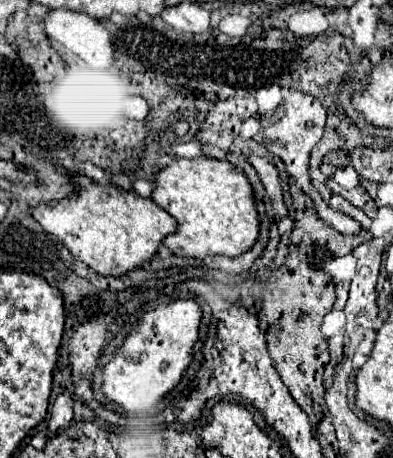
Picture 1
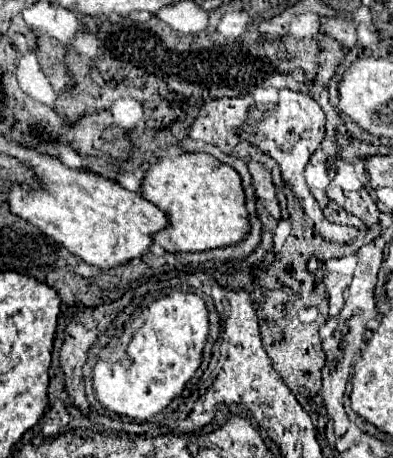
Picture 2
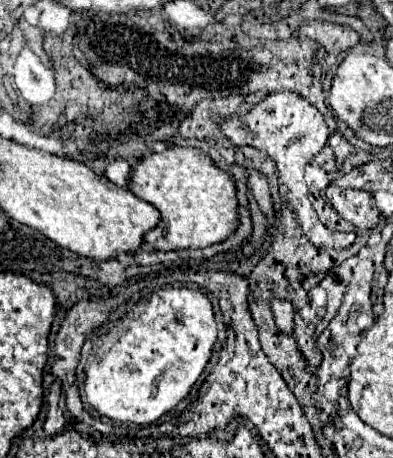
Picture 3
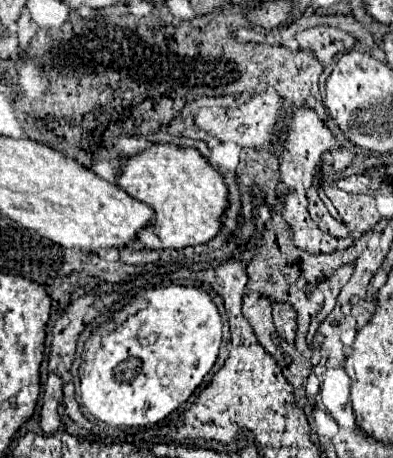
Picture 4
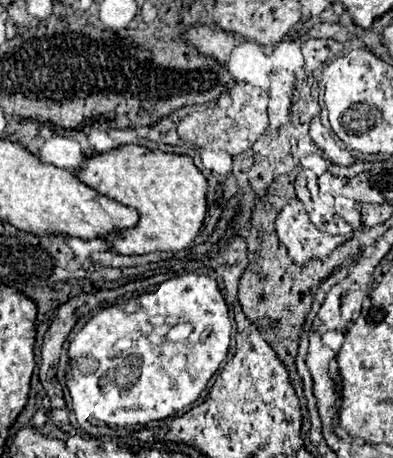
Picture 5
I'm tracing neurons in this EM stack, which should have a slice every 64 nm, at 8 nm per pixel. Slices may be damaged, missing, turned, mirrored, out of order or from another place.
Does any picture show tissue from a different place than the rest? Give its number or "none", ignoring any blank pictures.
none

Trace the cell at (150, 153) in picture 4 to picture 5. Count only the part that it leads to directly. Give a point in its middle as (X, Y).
(168, 190)

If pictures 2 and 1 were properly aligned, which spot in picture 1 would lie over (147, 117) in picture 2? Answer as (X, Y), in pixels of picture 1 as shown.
(147, 117)

